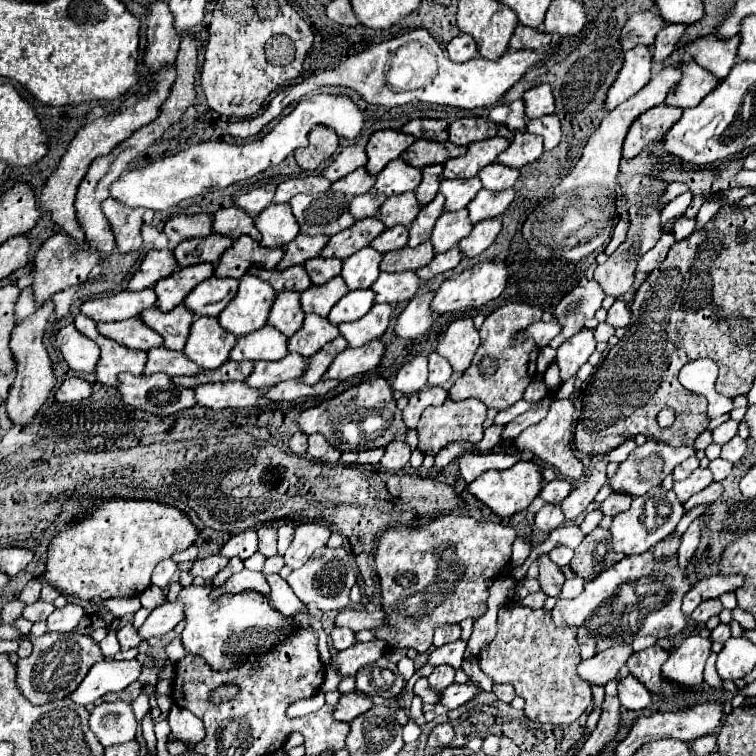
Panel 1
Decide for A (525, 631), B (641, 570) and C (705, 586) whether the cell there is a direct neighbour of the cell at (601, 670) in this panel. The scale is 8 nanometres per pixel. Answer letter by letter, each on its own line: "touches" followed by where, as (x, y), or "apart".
A: touches (579, 674)
B: touches (606, 648)
C: apart

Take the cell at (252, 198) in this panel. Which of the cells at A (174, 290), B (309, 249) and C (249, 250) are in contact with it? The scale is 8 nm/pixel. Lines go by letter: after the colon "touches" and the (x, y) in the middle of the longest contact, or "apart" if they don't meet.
A: apart
B: apart
C: apart

